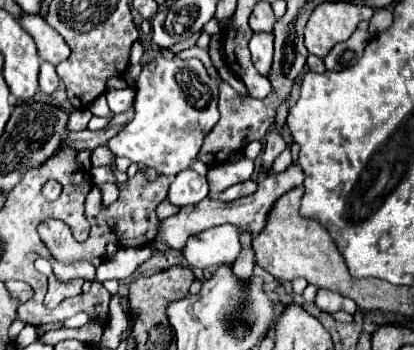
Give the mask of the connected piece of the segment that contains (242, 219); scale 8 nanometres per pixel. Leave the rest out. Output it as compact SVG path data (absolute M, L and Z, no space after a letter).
M291 164L287 168L287 172L281 172L281 174L271 172L267 178L259 180L259 190L255 194L251 194L251 196L245 196L245 198L239 198L239 200L233 200L233 202L221 202L221 200L205 198L205 200L201 200L195 206L181 208L177 216L161 220L161 236L157 236L157 238L165 240L171 248L181 250L181 248L185 248L185 242L189 240L189 236L201 234L201 232L205 232L209 228L215 228L215 226L221 226L221 224L235 224L239 230L247 230L253 236L257 236L265 228L265 224L267 224L267 218L269 218L269 212L271 212L273 204L283 194L287 194L289 190L293 190L293 188L297 188L301 184L303 184L301 166Z

